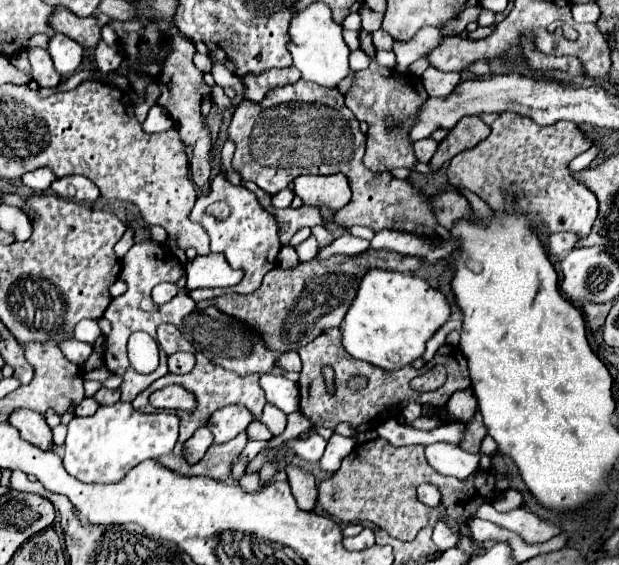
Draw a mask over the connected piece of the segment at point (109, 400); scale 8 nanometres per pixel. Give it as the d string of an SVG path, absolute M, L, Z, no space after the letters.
M100 388L94 396L94 400L98 404L114 404L120 400L120 390L108 390L108 388Z

